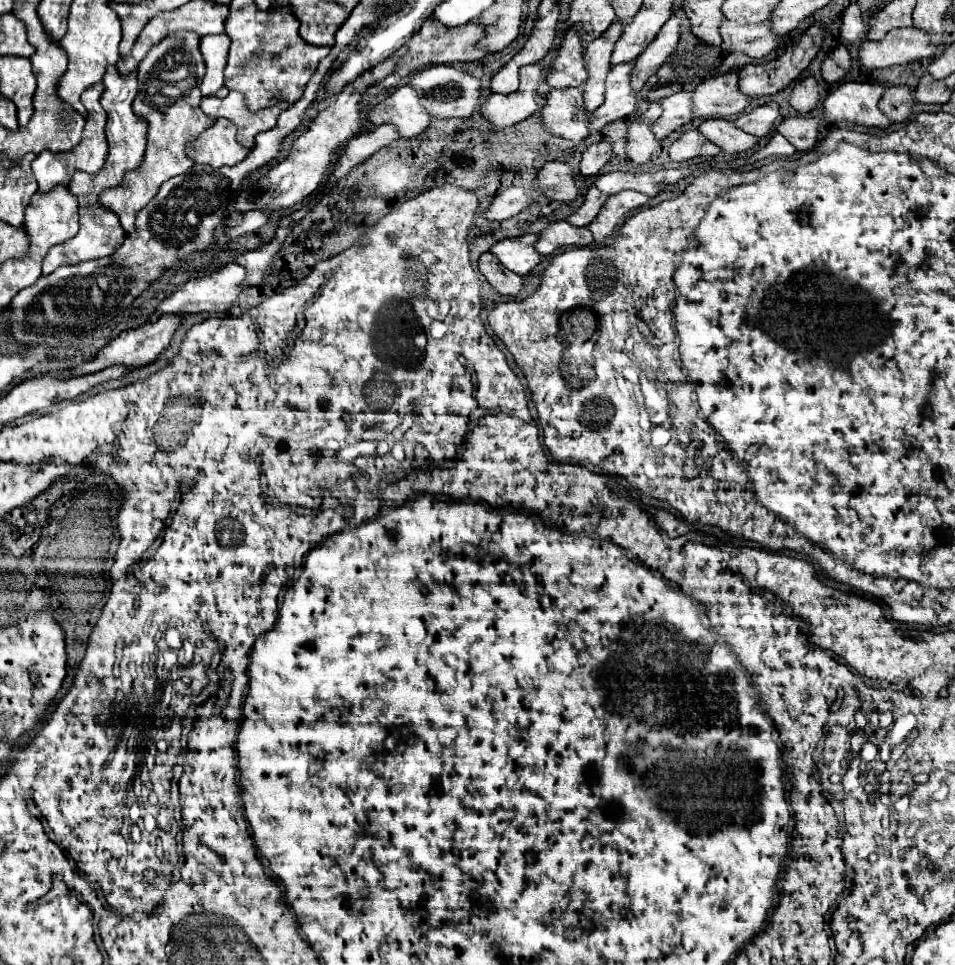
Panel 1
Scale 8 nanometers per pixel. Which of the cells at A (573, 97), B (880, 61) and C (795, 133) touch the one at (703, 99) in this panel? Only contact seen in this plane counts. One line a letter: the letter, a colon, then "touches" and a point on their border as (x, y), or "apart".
A: apart
B: apart
C: apart

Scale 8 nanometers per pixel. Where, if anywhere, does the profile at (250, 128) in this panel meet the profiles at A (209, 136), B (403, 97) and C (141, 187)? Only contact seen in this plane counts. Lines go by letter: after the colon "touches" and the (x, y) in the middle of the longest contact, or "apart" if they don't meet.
A: touches (236, 131)
B: apart
C: touches (203, 110)

